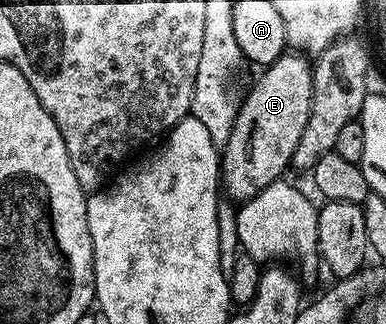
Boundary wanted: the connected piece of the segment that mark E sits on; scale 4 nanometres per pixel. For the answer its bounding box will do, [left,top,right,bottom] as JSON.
[220,51,313,203]

